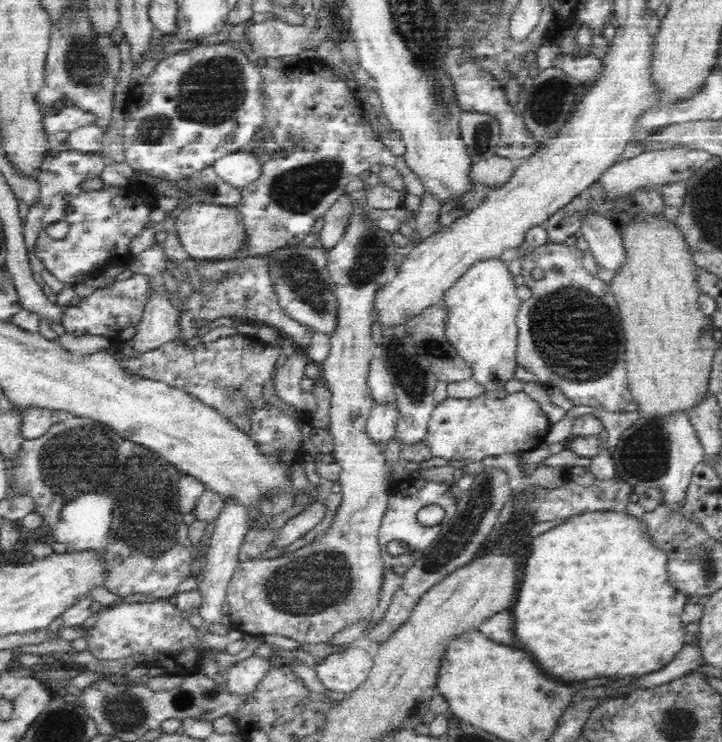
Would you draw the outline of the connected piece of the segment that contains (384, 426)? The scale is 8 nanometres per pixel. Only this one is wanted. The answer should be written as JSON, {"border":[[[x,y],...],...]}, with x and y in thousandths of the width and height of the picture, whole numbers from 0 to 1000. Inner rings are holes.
{"border":[[[515,550],[506,581],[515,601],[528,609],[533,600],[547,588],[551,554],[543,550]]]}

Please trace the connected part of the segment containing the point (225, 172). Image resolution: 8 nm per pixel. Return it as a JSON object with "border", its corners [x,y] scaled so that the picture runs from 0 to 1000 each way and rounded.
{"border":[[[341,205],[314,208],[295,222],[305,241],[331,255],[355,245],[363,237],[366,224],[355,210]]]}

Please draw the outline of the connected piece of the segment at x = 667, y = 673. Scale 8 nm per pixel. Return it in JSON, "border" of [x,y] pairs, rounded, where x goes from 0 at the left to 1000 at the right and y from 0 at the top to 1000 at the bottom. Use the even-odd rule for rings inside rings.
{"border":[[[949,868],[938,880],[938,884],[920,899],[892,907],[885,914],[888,925],[899,927],[903,922],[917,922],[935,915],[947,906],[963,902],[972,895],[967,879],[964,869]]]}

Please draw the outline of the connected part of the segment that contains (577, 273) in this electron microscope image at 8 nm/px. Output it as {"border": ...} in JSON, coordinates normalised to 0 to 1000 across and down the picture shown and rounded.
{"border":[[[760,325],[734,336],[726,345],[724,363],[722,371],[726,375],[726,383],[735,391],[735,398],[722,406],[719,416],[713,426],[713,438],[716,442],[715,458],[716,468],[713,472],[713,485],[717,492],[726,493],[731,500],[741,504],[742,509],[756,519],[756,522],[776,523],[787,539],[795,544],[817,546],[837,550],[839,553],[855,554],[866,551],[878,536],[875,536],[875,524],[873,511],[867,496],[867,454],[864,441],[861,439],[861,427],[857,425],[857,415],[852,399],[848,399],[843,387],[843,379],[828,375],[817,363],[812,363],[806,349],[807,340],[798,332],[785,332],[781,326],[765,329]]]}

